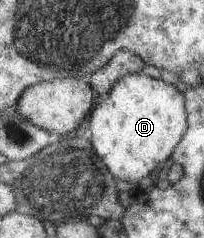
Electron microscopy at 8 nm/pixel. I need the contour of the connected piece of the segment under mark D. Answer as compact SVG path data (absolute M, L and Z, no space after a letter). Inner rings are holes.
M129 73L122 76L111 88L97 98L86 119L87 140L92 155L100 160L100 164L115 180L138 182L151 173L170 157L174 146L186 131L186 114L182 93L173 85L162 80L154 80L141 73Z

